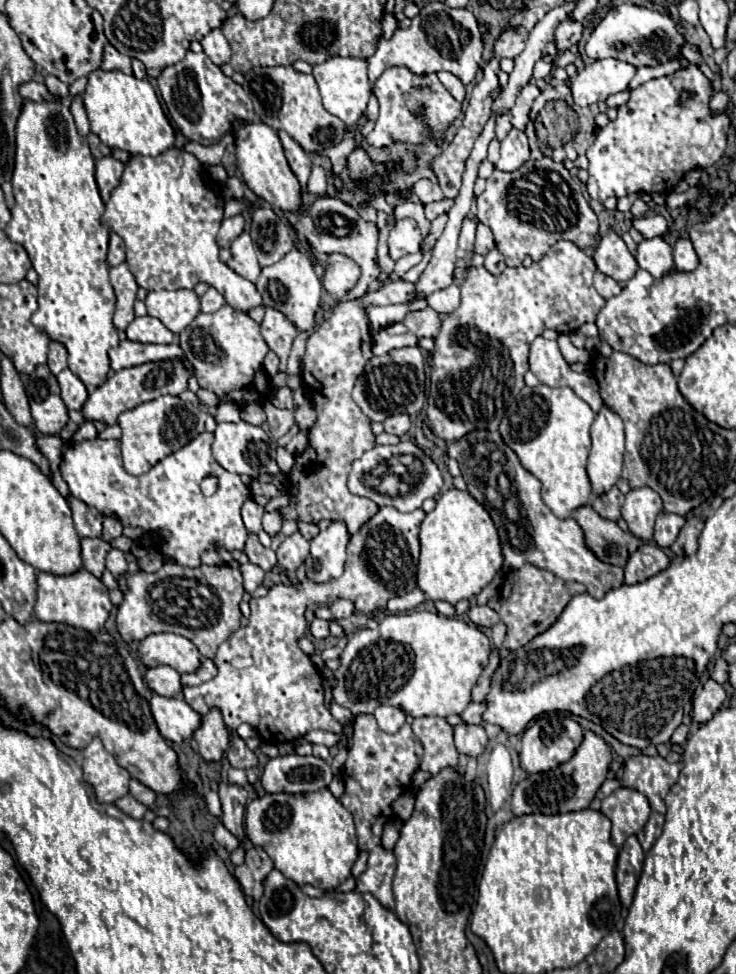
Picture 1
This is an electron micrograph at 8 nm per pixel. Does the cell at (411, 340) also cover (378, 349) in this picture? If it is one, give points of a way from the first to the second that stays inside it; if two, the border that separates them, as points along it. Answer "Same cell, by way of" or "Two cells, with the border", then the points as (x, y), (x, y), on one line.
Same cell, by way of (382, 347)

